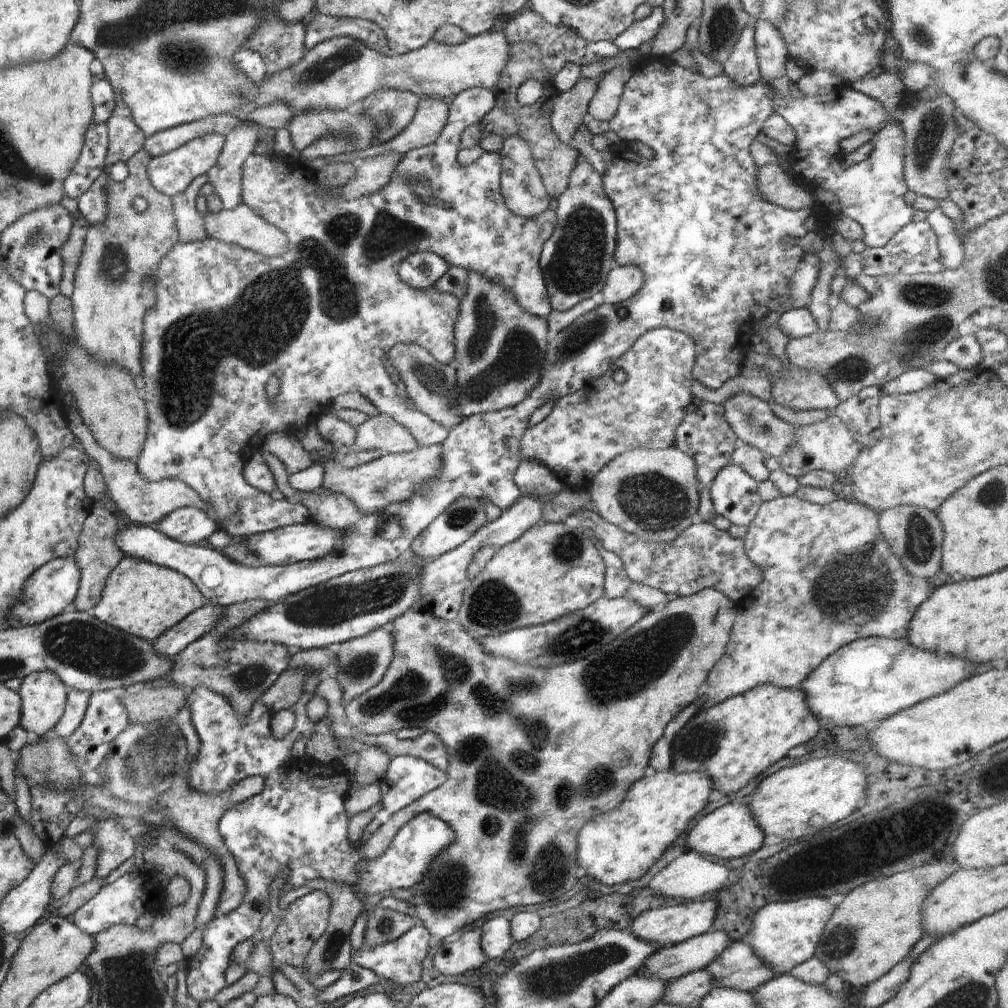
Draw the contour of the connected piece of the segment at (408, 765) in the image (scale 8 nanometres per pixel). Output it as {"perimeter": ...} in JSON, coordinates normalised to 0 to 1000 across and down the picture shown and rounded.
{"perimeter":[[[406,748],[393,750],[386,756],[381,774],[376,778],[379,782],[377,800],[385,804],[387,808],[392,807],[417,792],[421,787],[435,782],[442,773],[441,766],[431,762],[421,753],[411,752]]]}

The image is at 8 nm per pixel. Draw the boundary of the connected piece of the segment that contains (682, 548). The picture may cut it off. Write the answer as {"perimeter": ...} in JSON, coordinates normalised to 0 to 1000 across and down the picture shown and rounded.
{"perimeter":[[[575,506],[571,510],[574,523],[585,525],[598,543],[615,553],[626,576],[634,577],[673,592],[688,590],[707,583],[719,589],[731,600],[756,577],[755,563],[740,550],[739,536],[727,534],[722,527],[710,524],[705,518],[687,519],[667,538],[641,538],[634,532],[601,518],[590,506]]]}

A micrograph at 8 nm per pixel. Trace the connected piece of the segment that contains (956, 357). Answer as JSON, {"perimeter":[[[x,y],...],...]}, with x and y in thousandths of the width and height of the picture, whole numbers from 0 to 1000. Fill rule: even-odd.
{"perimeter":[[[954,332],[937,345],[934,356],[960,367],[974,359],[974,348],[967,332]]]}

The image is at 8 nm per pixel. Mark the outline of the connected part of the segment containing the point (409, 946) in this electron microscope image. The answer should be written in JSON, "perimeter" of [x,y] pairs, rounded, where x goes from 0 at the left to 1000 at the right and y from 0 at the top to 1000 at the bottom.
{"perimeter":[[[411,918],[401,928],[383,937],[371,940],[359,938],[359,940],[351,942],[348,946],[348,952],[358,959],[367,961],[383,973],[387,972],[387,974],[393,974],[397,978],[405,978],[405,976],[411,976],[417,972],[420,954],[429,946],[429,942],[425,938],[426,931],[425,922],[422,919]]]}

